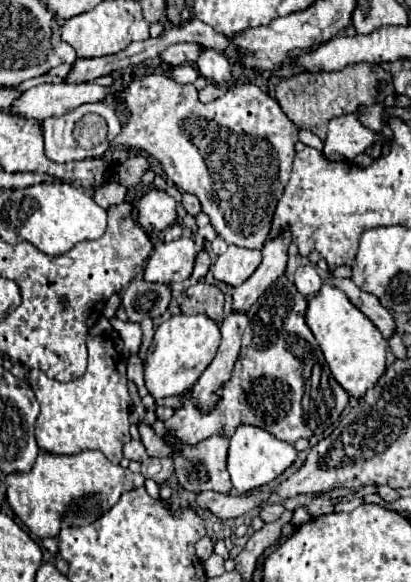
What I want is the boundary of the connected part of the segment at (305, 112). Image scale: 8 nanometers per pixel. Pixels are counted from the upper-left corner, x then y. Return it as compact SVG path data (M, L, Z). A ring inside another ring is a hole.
M353 64L341 72L329 72L329 74L301 72L291 78L285 78L277 84L275 98L297 128L307 128L323 140L327 134L327 122L331 118L351 114L357 110L359 104L383 102L393 92L395 90L393 90L391 74L385 72L381 66Z

